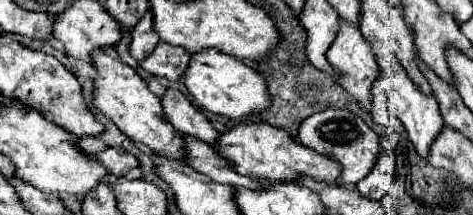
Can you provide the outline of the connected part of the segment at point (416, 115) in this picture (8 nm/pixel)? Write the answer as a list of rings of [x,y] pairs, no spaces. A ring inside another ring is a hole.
[[[386,55],[386,57],[378,57],[380,65],[382,65],[382,77],[376,81],[376,85],[372,87],[372,117],[376,119],[376,101],[384,101],[384,91],[388,95],[388,111],[390,115],[398,117],[406,131],[408,131],[408,137],[410,141],[414,143],[416,147],[416,153],[422,157],[422,159],[428,159],[430,155],[430,147],[432,143],[436,141],[436,137],[440,135],[442,127],[444,127],[444,121],[440,117],[440,111],[438,111],[438,103],[434,97],[426,97],[420,93],[420,89],[408,79],[406,71],[402,69],[402,65],[396,61],[394,55]]]

